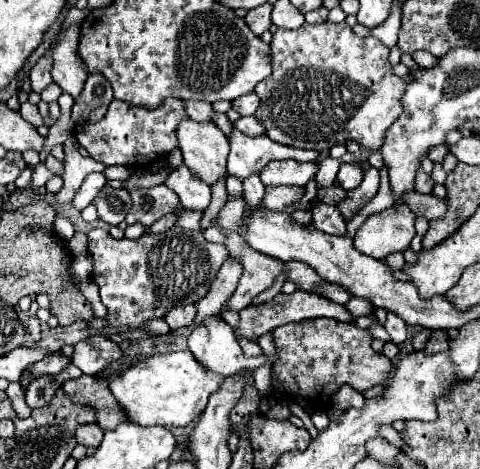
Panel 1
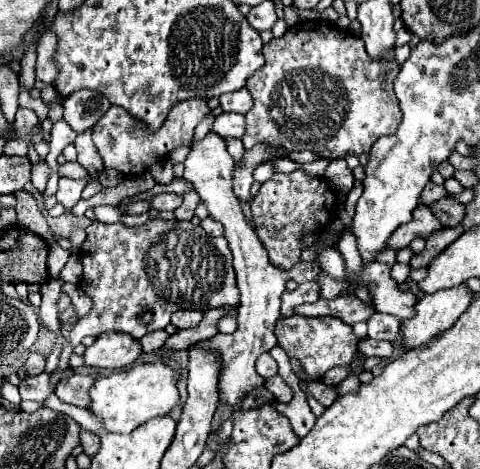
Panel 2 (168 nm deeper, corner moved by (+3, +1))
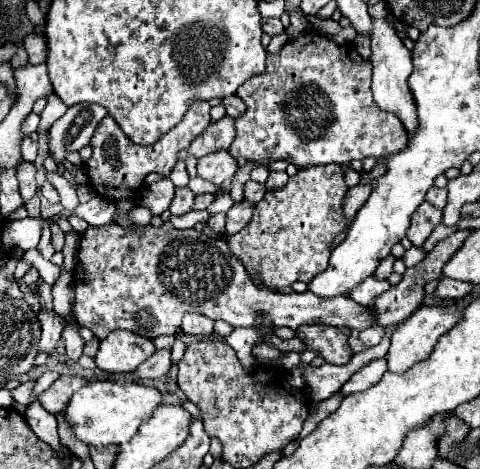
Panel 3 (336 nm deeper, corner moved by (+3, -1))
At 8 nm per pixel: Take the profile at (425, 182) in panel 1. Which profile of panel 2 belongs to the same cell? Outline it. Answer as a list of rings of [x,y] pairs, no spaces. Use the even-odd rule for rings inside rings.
[[[428,183],[426,187],[424,187],[424,193],[422,193],[422,201],[424,203],[434,203],[434,201],[438,201],[438,199],[442,199],[442,197],[446,197],[446,189],[442,187],[442,185],[436,185],[436,183]]]

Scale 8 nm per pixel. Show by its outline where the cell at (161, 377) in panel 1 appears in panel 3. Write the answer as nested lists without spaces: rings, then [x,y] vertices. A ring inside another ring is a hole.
[[[88,383],[78,389],[64,409],[64,419],[72,427],[72,433],[86,445],[106,447],[120,445],[132,439],[144,419],[152,415],[152,411],[162,403],[162,393],[154,387],[146,387],[140,383]]]

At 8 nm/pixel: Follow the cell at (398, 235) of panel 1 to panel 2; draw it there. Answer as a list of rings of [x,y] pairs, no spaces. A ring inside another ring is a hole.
[[[420,205],[414,209],[412,221],[400,225],[400,229],[396,229],[396,233],[392,233],[392,241],[388,241],[388,249],[408,247],[408,243],[414,237],[428,237],[430,233],[434,233],[438,229],[442,229],[440,221],[436,217],[432,217],[428,207]]]

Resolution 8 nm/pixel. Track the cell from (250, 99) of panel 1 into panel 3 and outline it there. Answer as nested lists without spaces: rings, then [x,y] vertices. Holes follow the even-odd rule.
[[[230,95],[224,99],[224,107],[226,107],[226,115],[228,117],[240,117],[244,111],[246,111],[246,105],[244,101],[238,97],[238,95]]]

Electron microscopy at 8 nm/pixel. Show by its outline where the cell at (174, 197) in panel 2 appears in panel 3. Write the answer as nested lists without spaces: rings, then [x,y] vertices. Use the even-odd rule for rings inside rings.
[[[182,187],[182,189],[176,189],[176,195],[174,195],[174,201],[170,205],[170,213],[172,215],[184,215],[188,211],[192,211],[192,203],[194,203],[194,193],[188,189],[188,187]]]

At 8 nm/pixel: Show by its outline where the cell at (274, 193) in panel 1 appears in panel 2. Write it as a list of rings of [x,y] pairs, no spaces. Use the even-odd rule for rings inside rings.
[[[302,171],[290,175],[276,173],[272,181],[262,183],[260,193],[252,199],[256,233],[266,247],[270,261],[280,269],[290,269],[300,259],[300,237],[308,231],[322,229],[336,213],[336,195],[324,177],[312,177]]]

